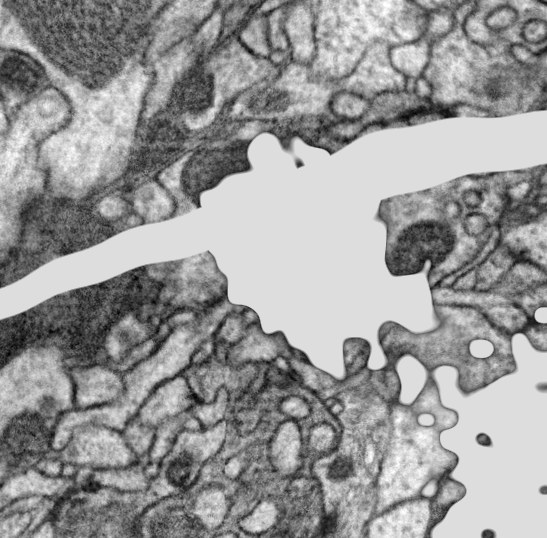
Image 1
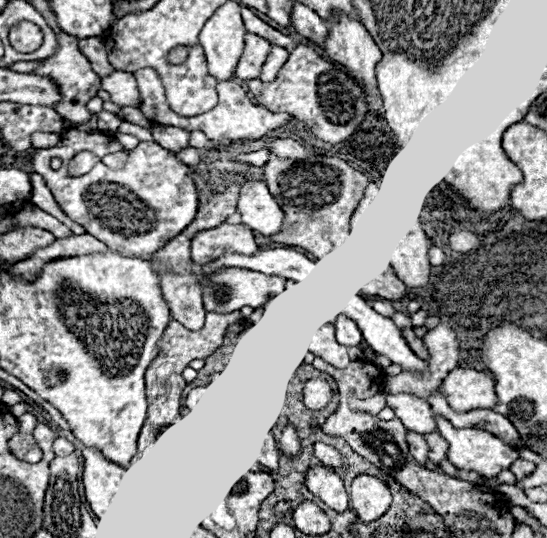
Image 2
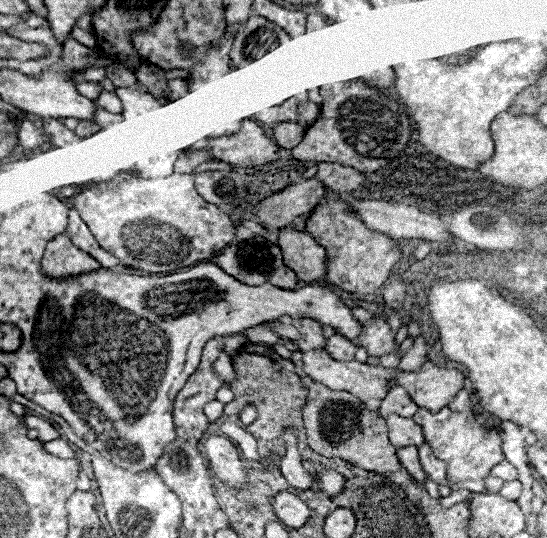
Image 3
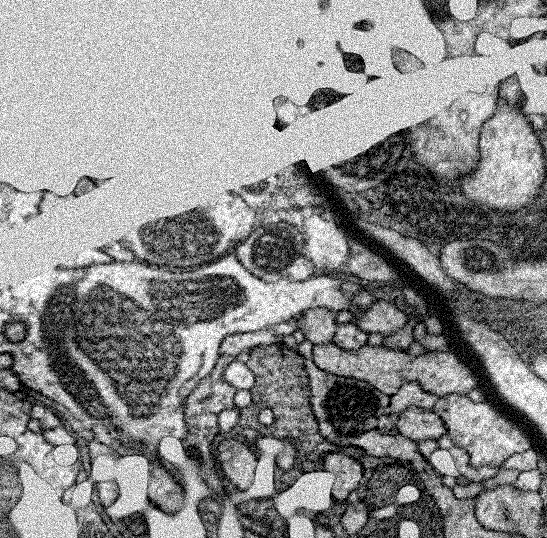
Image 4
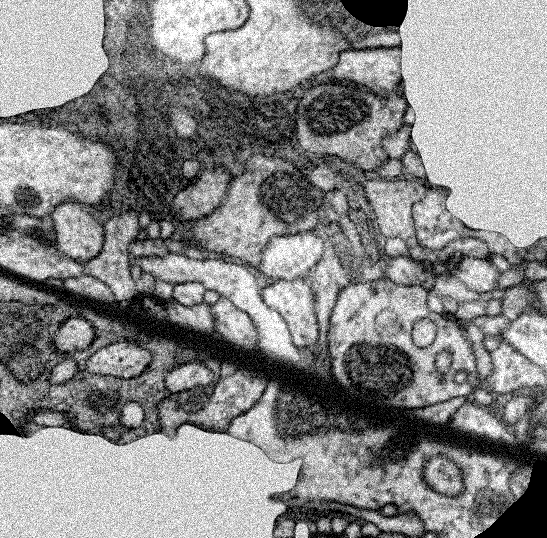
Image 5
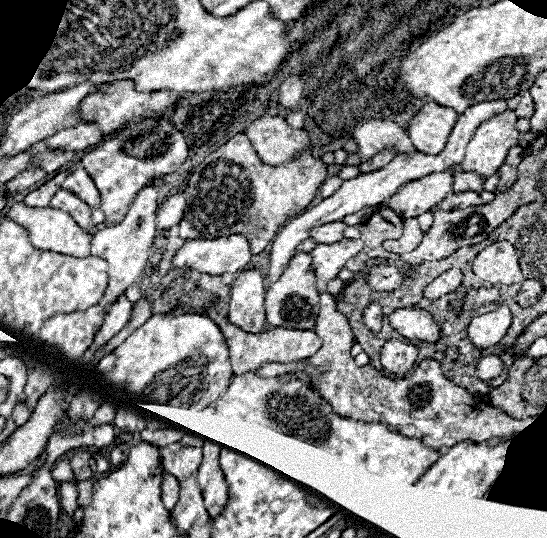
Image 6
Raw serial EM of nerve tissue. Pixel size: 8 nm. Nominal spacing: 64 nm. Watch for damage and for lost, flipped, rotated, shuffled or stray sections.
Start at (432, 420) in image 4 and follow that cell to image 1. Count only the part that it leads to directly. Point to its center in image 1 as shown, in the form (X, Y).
(169, 399)

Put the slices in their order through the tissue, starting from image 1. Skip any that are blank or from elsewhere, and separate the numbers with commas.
1, 6, 2, 5, 3, 4

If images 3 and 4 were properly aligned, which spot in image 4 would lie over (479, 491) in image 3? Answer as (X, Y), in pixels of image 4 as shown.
(496, 479)

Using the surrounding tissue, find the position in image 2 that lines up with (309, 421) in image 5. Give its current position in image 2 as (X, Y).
(101, 359)

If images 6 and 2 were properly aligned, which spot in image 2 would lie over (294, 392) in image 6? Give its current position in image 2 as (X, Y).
(147, 323)

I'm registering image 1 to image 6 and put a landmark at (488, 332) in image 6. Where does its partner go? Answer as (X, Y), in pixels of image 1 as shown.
(269, 515)

